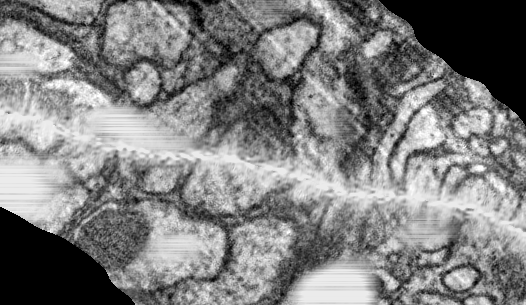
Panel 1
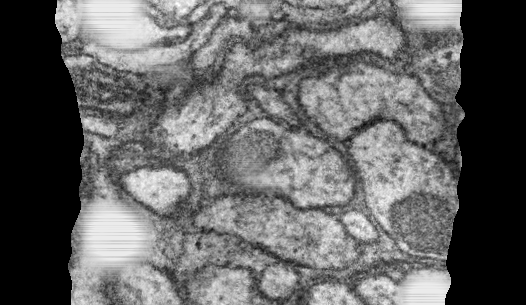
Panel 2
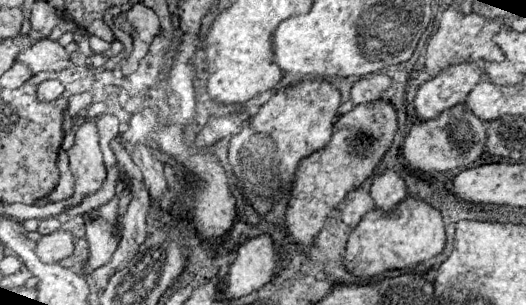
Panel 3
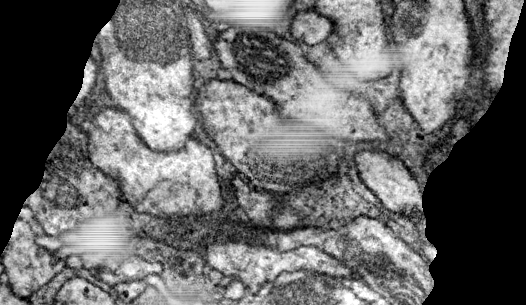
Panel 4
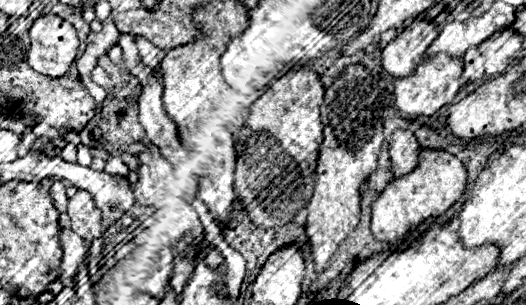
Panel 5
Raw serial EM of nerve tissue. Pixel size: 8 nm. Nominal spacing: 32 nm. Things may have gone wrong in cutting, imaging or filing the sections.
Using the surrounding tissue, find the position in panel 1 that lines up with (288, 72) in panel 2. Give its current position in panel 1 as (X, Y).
(321, 225)

